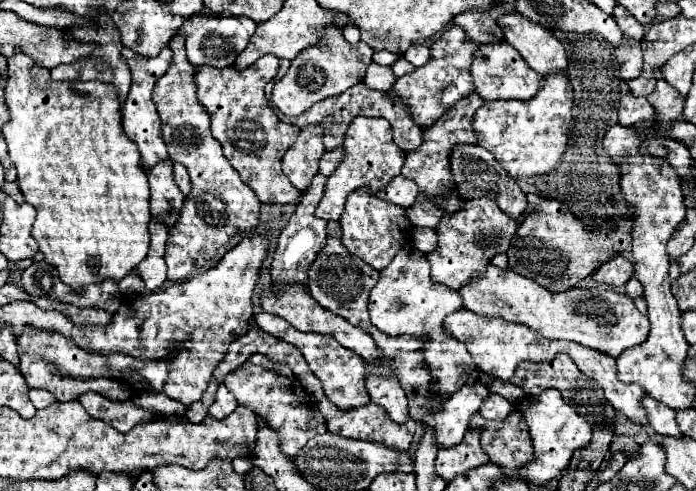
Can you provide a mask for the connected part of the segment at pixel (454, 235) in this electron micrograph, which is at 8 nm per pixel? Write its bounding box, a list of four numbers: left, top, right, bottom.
[427,196,531,290]

